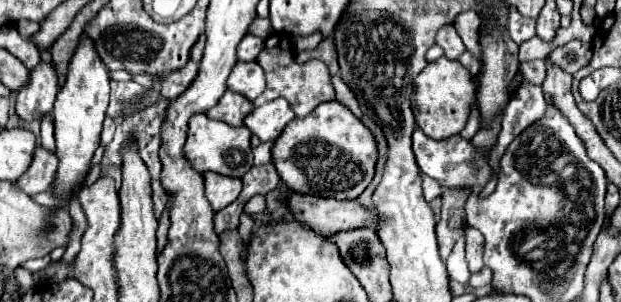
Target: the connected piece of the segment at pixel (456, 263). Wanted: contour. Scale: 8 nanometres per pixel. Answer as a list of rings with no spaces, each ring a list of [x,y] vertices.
[[[457,240],[459,244],[455,244],[451,256],[447,258],[447,272],[449,272],[449,278],[451,280],[457,280],[457,282],[467,282],[471,272],[467,268],[467,262],[465,262],[465,240]]]

